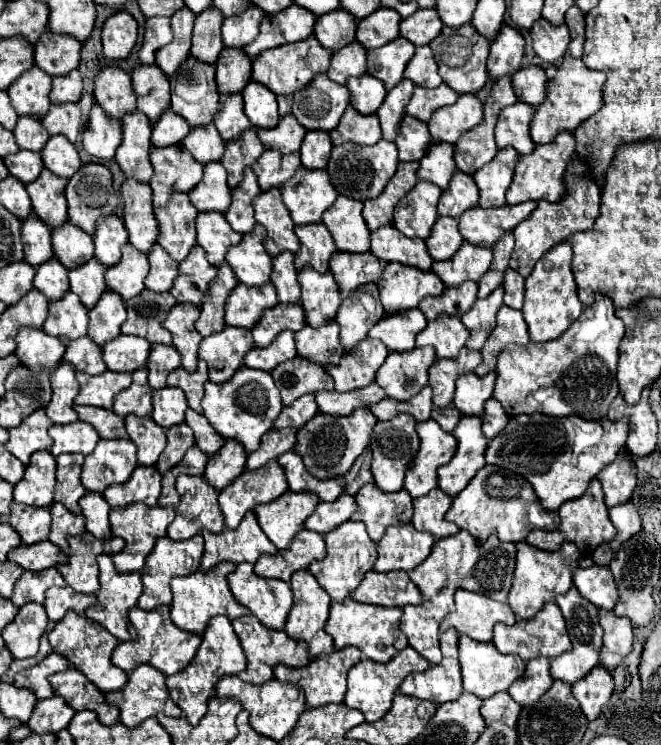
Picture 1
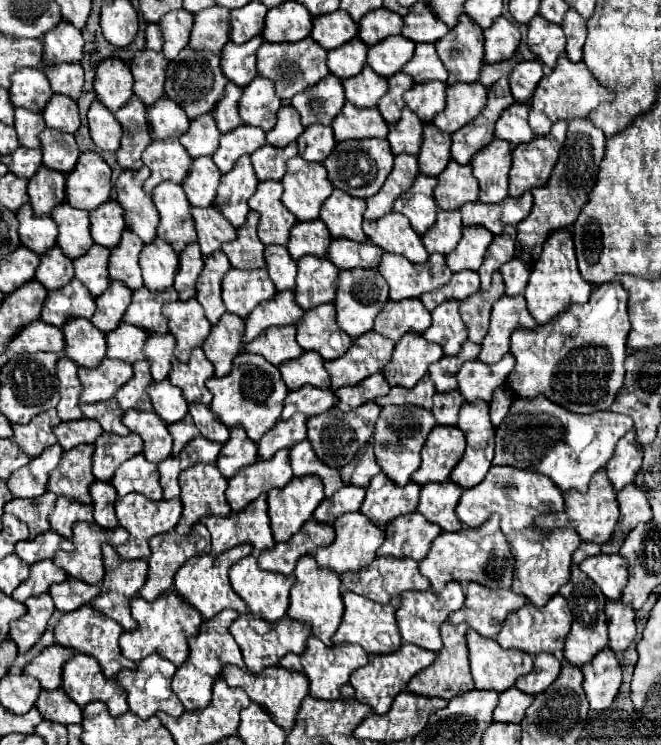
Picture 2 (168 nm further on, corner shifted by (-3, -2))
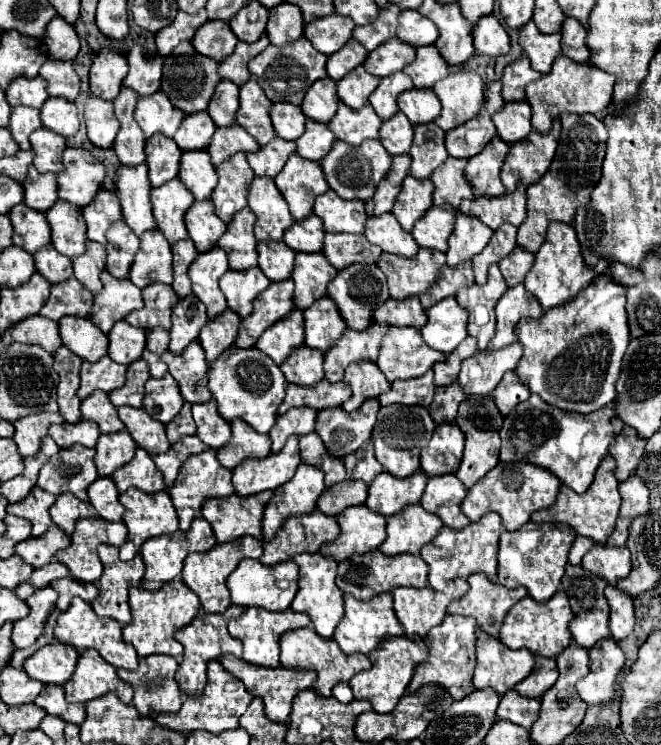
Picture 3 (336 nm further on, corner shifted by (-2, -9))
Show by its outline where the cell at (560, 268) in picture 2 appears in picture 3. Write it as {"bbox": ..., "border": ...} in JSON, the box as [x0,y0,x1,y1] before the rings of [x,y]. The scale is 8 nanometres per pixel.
{"bbox":[524,221,610,311],"border":[[[554,221],[554,223],[550,223],[550,229],[546,233],[546,241],[538,249],[536,261],[534,261],[532,269],[528,271],[524,285],[540,301],[542,309],[546,311],[546,309],[552,309],[556,305],[570,301],[574,295],[578,295],[582,291],[582,287],[586,287],[590,283],[590,279],[606,273],[608,267],[610,267],[608,259],[600,259],[594,267],[586,265],[574,227]]]}

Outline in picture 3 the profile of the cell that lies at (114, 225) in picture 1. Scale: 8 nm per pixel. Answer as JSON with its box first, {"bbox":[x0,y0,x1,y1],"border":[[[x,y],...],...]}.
{"bbox":[82,189,122,245],"border":[[[100,189],[96,193],[96,197],[92,199],[92,203],[82,209],[82,215],[84,215],[84,221],[88,225],[86,237],[104,245],[106,243],[106,237],[104,237],[106,229],[114,221],[120,221],[122,219],[120,201],[118,201],[118,197],[116,197],[114,191]]]}

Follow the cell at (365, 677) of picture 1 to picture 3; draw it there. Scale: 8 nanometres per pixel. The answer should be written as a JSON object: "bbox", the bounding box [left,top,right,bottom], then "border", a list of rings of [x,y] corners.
{"bbox":[348,635,426,713],"border":[[[398,635],[398,637],[386,637],[378,649],[374,649],[370,655],[372,661],[372,669],[370,671],[362,671],[356,677],[352,677],[352,681],[348,683],[352,687],[354,699],[366,699],[372,703],[372,709],[378,713],[390,713],[396,703],[400,701],[400,697],[406,693],[406,687],[414,675],[414,667],[418,663],[422,663],[422,659],[426,659],[426,645],[422,639],[410,639],[406,635]]]}

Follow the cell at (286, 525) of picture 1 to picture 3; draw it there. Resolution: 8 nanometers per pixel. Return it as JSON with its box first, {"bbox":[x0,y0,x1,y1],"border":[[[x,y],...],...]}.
{"bbox":[262,463,324,541],"border":[[[300,463],[296,475],[274,489],[274,497],[268,501],[262,513],[264,541],[272,541],[284,519],[298,513],[312,513],[316,501],[324,489],[324,473],[320,467]]]}

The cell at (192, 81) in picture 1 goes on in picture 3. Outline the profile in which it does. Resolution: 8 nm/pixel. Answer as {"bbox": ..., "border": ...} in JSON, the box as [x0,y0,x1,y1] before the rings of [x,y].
{"bbox":[162,45,220,115],"border":[[[192,45],[176,47],[170,55],[164,57],[164,65],[162,65],[162,91],[168,95],[172,105],[178,107],[180,111],[184,111],[186,115],[196,113],[196,111],[204,111],[208,107],[208,101],[210,101],[218,81],[220,81],[216,69],[218,69],[216,61],[210,61],[210,57],[202,57],[200,53],[196,53],[192,49]]]}

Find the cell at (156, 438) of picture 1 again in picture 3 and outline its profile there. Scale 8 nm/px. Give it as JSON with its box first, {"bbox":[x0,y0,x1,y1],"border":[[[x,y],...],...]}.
{"bbox":[118,407,170,455],"border":[[[120,407],[118,417],[126,425],[126,429],[132,435],[132,439],[136,441],[136,445],[146,449],[150,455],[166,453],[166,449],[170,449],[170,441],[166,439],[164,425],[160,421],[156,421],[154,417],[150,417],[144,409]]]}

